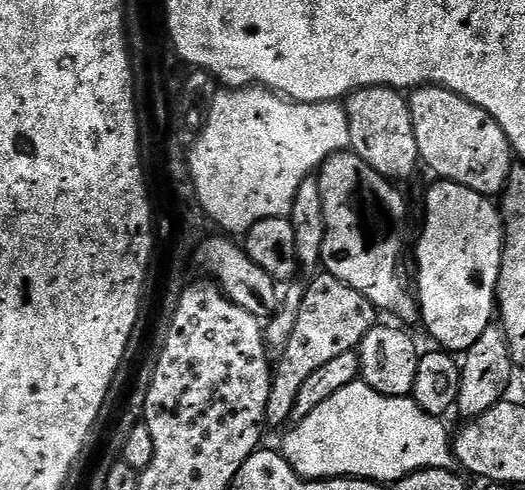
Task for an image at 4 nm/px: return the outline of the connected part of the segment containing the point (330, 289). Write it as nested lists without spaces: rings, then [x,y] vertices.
[[[315,274],[319,275],[312,277],[311,284],[306,284],[301,309],[297,313],[297,325],[293,325],[293,333],[289,336],[289,343],[285,345],[285,353],[278,356],[273,367],[269,401],[265,405],[265,423],[268,428],[288,424],[301,385],[321,365],[333,360],[333,357],[355,351],[365,333],[377,326],[376,307],[368,299],[361,297],[357,289],[349,289],[345,281],[337,281],[337,277],[332,275]]]

